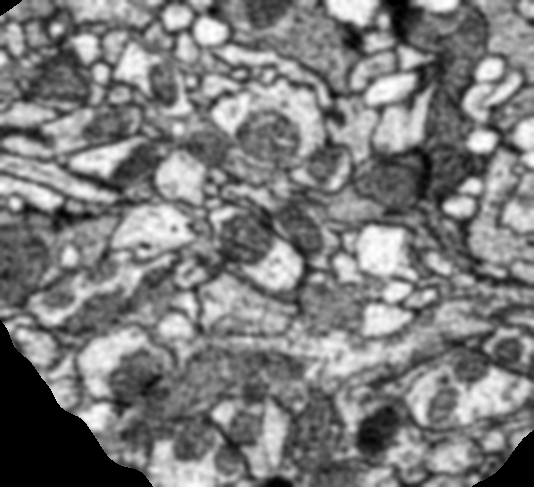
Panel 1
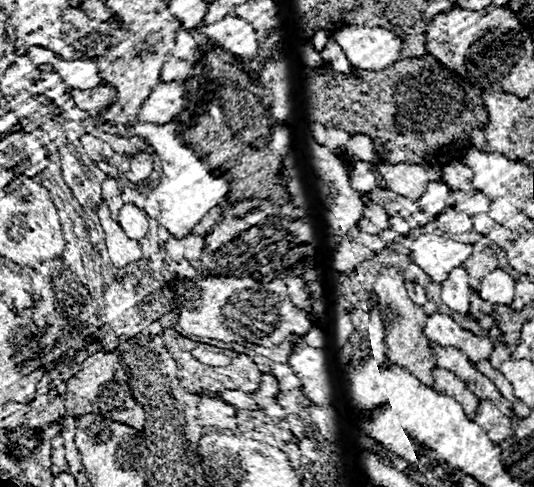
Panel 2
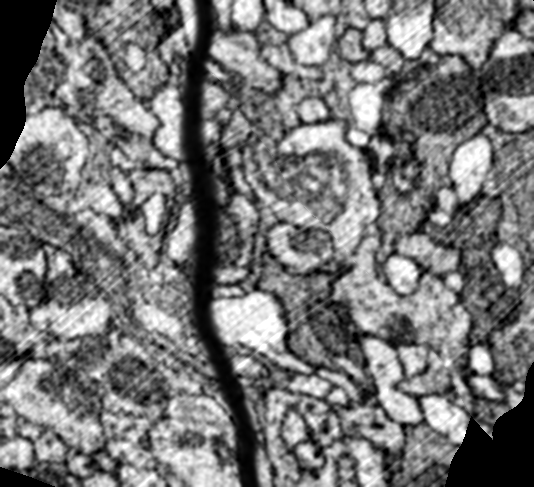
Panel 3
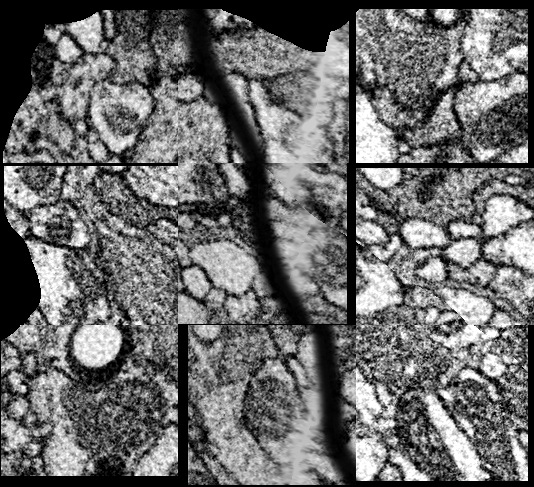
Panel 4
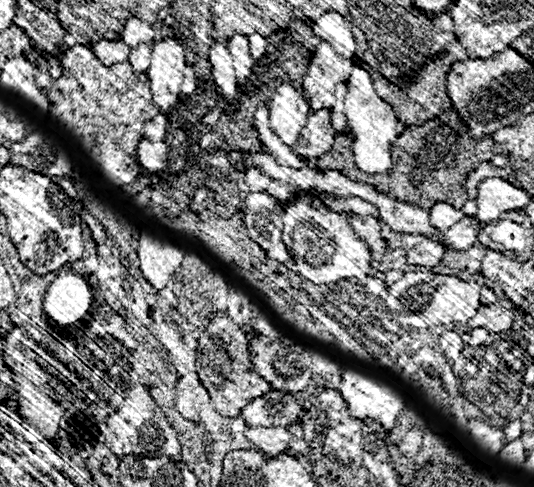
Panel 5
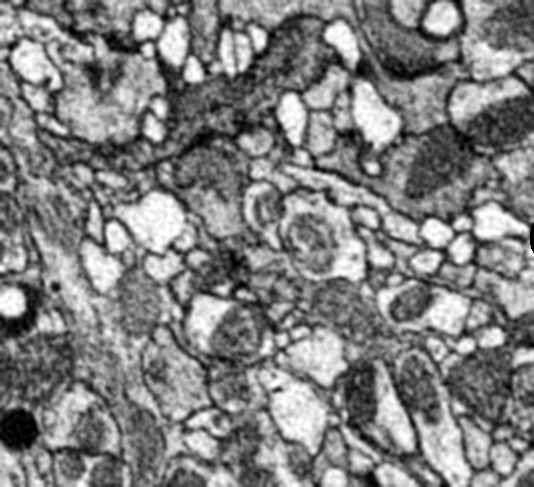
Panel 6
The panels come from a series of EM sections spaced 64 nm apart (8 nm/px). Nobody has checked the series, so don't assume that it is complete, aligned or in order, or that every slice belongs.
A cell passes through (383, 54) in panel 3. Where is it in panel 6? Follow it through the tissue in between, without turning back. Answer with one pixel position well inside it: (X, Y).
(463, 223)

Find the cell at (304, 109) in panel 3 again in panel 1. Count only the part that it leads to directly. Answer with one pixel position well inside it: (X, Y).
(212, 85)

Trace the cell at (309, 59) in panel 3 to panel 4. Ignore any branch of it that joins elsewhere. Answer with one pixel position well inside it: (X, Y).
(455, 325)

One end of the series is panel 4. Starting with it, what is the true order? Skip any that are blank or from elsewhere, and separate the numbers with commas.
4, 5, 6, 1, 2, 3

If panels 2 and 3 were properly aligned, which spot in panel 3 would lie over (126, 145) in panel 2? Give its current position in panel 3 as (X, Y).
(260, 389)

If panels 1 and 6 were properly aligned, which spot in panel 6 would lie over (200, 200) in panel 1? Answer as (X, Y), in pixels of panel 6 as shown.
(292, 348)

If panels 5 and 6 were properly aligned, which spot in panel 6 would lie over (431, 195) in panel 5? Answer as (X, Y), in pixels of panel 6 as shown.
(425, 209)

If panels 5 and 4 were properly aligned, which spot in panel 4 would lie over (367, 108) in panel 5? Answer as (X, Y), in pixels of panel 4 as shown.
(370, 125)

